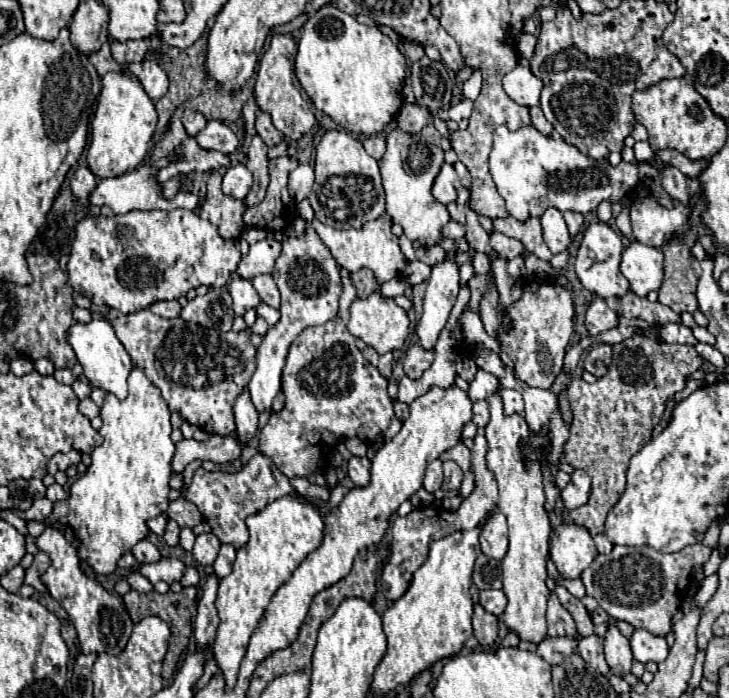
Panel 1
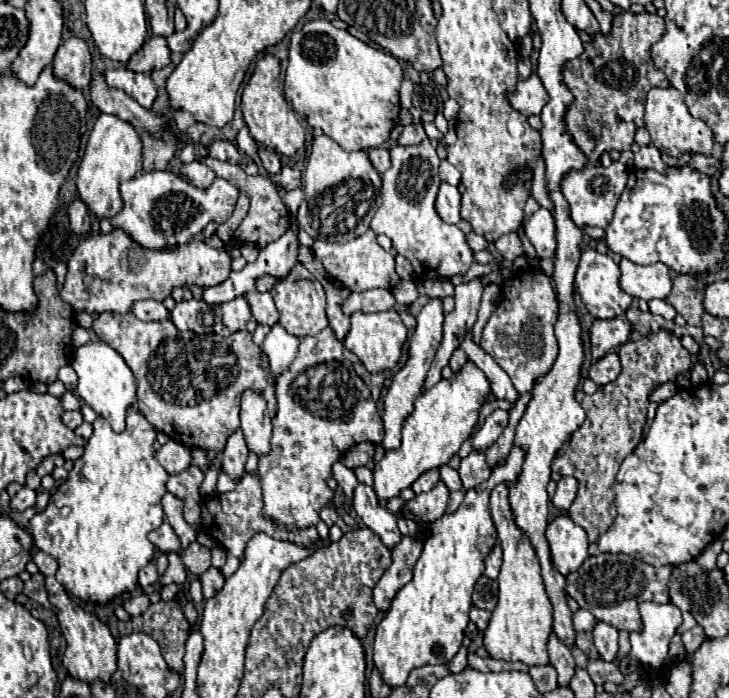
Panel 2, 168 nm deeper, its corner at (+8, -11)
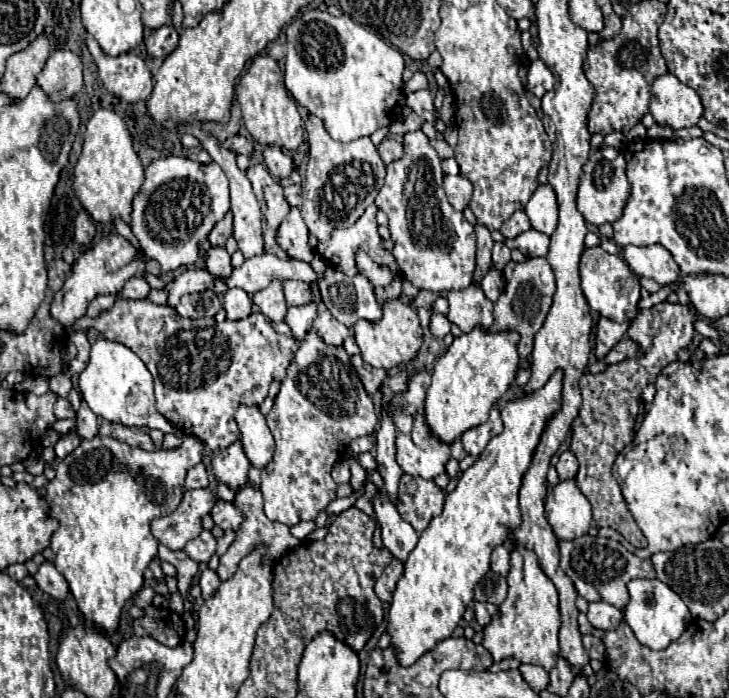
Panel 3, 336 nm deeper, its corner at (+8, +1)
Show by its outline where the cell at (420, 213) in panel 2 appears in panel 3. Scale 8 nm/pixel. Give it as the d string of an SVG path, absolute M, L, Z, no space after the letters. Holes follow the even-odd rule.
M422 130L404 134L406 156L386 166L386 180L376 196L376 206L390 218L388 230L394 242L392 256L404 278L418 290L464 290L474 278L476 234L462 212L456 212L442 188L440 156Z

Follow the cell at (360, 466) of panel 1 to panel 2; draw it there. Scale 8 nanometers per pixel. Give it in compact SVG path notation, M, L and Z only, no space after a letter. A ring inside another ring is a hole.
M358 484L354 490L354 496L352 496L352 504L354 504L354 510L360 516L360 520L370 530L374 530L388 548L392 548L394 544L400 542L402 534L396 526L396 516L390 514L386 508L378 506L378 498L370 486Z

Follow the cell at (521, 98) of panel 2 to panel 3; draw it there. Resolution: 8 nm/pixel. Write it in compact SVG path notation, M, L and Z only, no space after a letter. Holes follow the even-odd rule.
M540 58L534 60L532 66L530 66L530 70L528 70L528 90L536 98L542 98L548 90L552 90L554 84L556 84L556 78L548 70L548 66Z

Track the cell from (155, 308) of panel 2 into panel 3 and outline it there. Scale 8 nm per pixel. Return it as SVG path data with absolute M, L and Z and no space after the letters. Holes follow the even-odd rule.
M132 278L132 280L128 280L124 284L120 294L124 298L146 298L148 292L150 292L150 286L148 286L148 282L144 278Z

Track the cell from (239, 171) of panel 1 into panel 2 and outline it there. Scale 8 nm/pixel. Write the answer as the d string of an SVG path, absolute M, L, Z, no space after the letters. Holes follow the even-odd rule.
M148 172L148 174L138 174L132 180L126 180L120 184L120 196L122 196L122 210L110 220L114 228L126 230L140 246L144 248L164 248L164 246L174 246L174 244L184 244L190 242L192 236L204 230L204 226L212 220L216 222L226 222L232 216L232 210L238 200L238 188L230 184L224 178L216 178L208 190L198 190L192 186L186 178L172 174L172 172Z

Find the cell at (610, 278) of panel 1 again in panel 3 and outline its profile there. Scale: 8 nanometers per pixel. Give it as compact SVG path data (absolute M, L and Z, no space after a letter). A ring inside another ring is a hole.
M600 246L586 248L580 262L580 280L584 296L594 312L614 322L630 322L636 318L640 300L640 282L638 276L628 268L628 264L620 256L608 254Z

